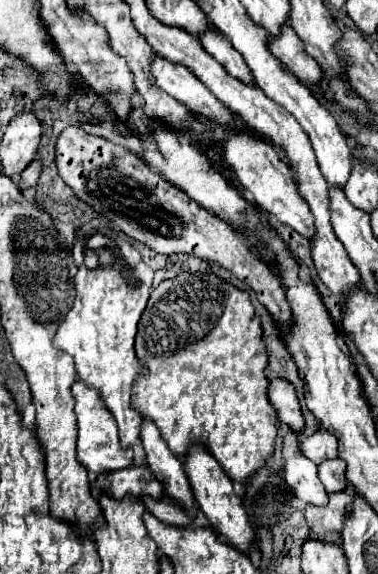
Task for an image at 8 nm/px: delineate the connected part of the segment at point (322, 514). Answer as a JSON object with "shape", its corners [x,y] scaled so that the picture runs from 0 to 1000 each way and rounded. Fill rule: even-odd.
{"shape":[[[918,859],[870,862],[865,883],[807,883],[807,904],[817,911],[823,936],[849,946],[902,946],[902,925],[929,883],[934,866]]]}

